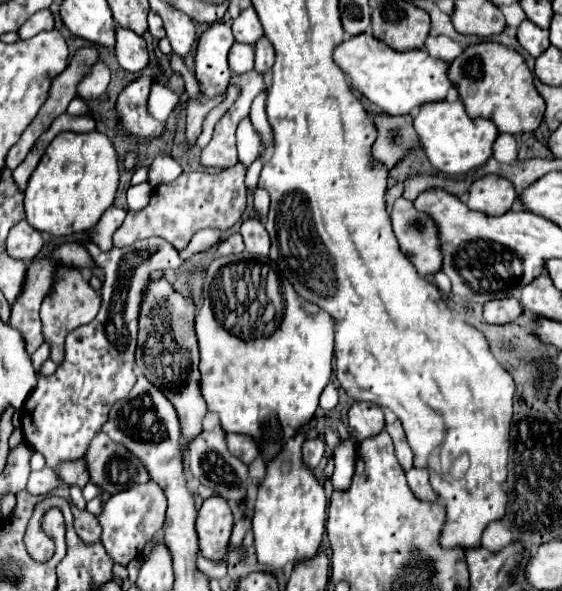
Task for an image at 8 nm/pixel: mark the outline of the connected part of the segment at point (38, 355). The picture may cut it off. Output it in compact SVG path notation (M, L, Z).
M45 342L38 348L36 352L31 355L31 361L37 374L39 374L40 367L44 361L49 359L49 355L50 347Z

